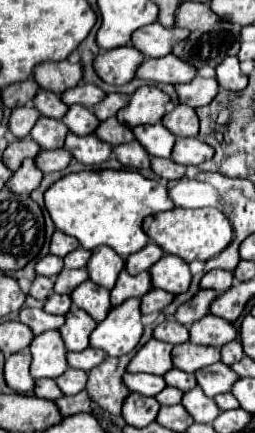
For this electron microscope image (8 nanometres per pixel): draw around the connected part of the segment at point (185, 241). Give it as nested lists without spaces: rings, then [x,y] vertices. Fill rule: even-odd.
[[[173,208],[163,214],[153,214],[145,220],[143,230],[147,236],[161,246],[167,254],[175,254],[185,262],[193,260],[209,260],[223,252],[227,244],[233,240],[233,226],[227,216],[217,208]]]

